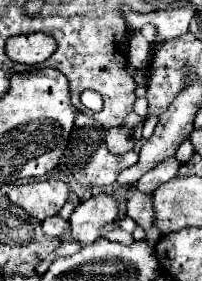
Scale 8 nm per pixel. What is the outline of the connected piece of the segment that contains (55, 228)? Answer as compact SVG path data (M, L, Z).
M50 216L50 218L46 218L46 220L42 222L42 230L44 230L46 234L50 234L50 236L60 236L62 232L68 230L68 222L62 220L60 216Z

